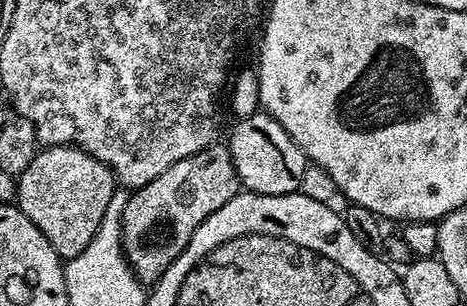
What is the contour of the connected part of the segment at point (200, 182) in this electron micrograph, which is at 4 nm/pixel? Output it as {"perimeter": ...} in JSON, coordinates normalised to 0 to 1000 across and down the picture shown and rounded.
{"perimeter":[[[458,474],[418,500],[409,513],[392,513],[392,526],[375,526],[366,552],[340,565],[332,592],[291,614],[276,637],[276,657],[263,683],[259,712],[259,807],[268,820],[268,850],[276,856],[285,899],[304,931],[325,931],[392,827],[392,814],[409,788],[418,748],[460,696],[460,683],[478,683],[486,657],[495,657],[518,621],[512,578],[503,565],[503,539],[495,526],[488,477]]]}

